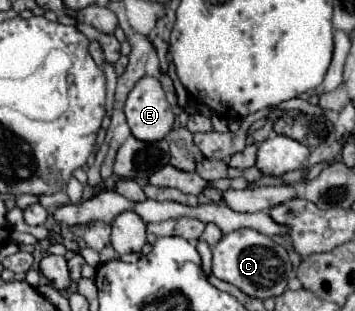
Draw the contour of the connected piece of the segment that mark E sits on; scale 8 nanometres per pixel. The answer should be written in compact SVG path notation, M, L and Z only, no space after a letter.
M155 77L137 81L125 103L127 123L131 133L143 141L161 141L171 129L175 115L165 99L161 83Z

